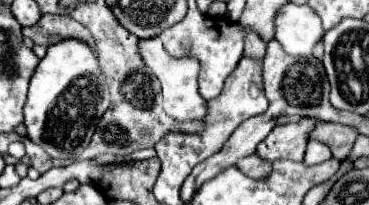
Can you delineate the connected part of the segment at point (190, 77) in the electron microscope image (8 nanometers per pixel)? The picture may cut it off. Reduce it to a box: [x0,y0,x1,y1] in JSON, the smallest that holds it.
[139,36,207,122]

